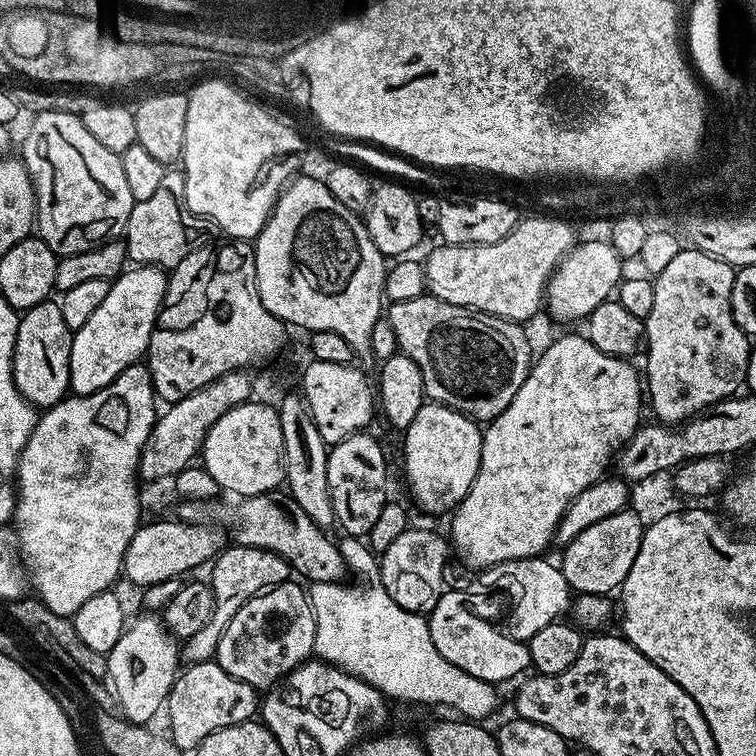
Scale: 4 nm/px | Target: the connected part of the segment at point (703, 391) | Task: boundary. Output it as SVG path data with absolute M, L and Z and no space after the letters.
M688 246L678 254L678 258L673 258L670 266L666 266L666 270L662 270L655 277L654 283L654 310L650 310L646 321L646 352L648 348L648 376L646 372L646 392L652 395L652 412L657 421L662 424L677 425L684 423L691 416L698 416L701 412L712 407L712 405L735 396L745 387L746 377L748 375L748 354L750 351L750 337L745 334L738 326L738 322L734 322L734 314L730 306L730 294L734 286L734 278L736 277L734 269L726 262L722 262L718 258L714 258L710 254L702 254L697 248Z

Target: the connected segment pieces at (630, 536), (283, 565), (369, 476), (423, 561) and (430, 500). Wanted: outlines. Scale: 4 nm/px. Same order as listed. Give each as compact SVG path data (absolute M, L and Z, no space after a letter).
M625 510L586 526L586 530L563 545L564 557L558 560L558 565L571 591L581 596L608 596L615 593L626 574L630 574L634 558L638 558L645 527L638 514Z
M241 544L225 547L224 551L216 557L211 565L212 593L214 594L214 610L210 622L198 630L189 640L183 641L180 649L180 659L185 665L197 664L203 660L213 659L216 655L216 647L234 614L250 598L254 598L260 592L266 592L269 588L285 583L290 576L290 566L278 554L261 548L247 548Z
M363 431L347 436L329 449L327 458L327 485L337 527L341 527L345 535L357 538L367 537L379 511L388 502L386 458L379 442L369 434Z
M410 526L397 539L386 548L378 558L378 582L383 586L390 598L398 603L407 612L420 612L431 607L437 598L443 593L444 566L450 556L450 546L447 539L444 539L436 532L426 528Z
M425 402L414 422L403 429L402 436L404 476L413 502L424 512L451 513L464 501L478 474L484 441L481 425L458 410Z

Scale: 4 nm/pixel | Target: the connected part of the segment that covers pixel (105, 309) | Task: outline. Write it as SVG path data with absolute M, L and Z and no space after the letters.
M142 264L129 267L109 283L102 306L90 314L86 326L72 333L68 386L75 395L102 390L147 353L150 334L156 329L156 315L164 307L168 278L165 269Z

